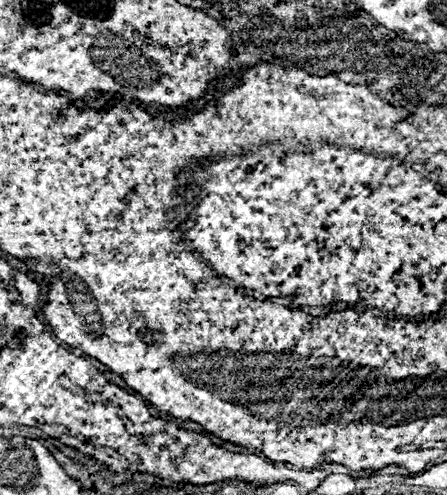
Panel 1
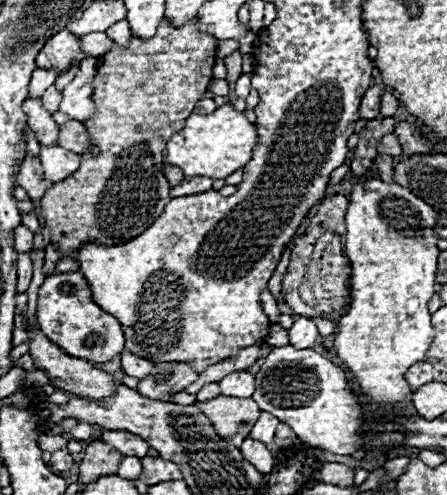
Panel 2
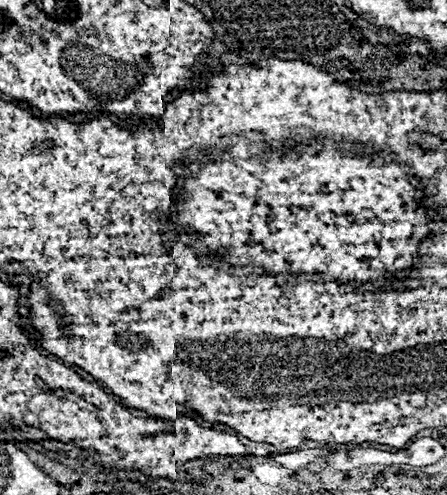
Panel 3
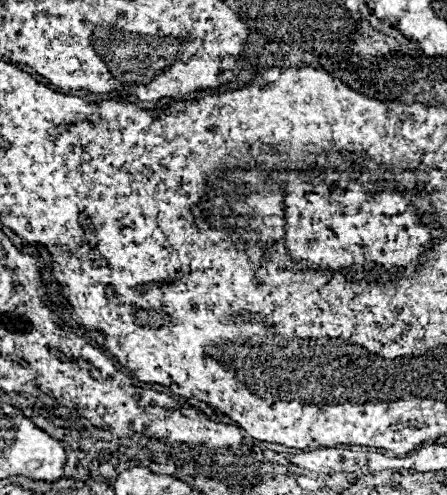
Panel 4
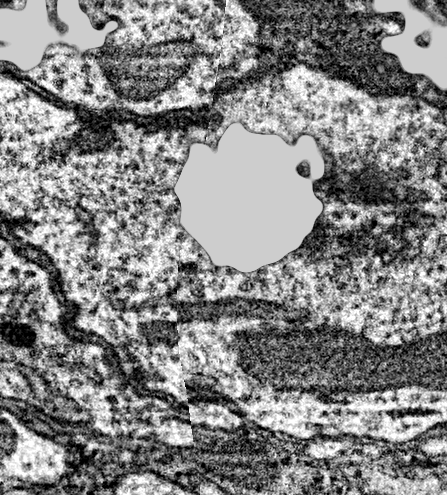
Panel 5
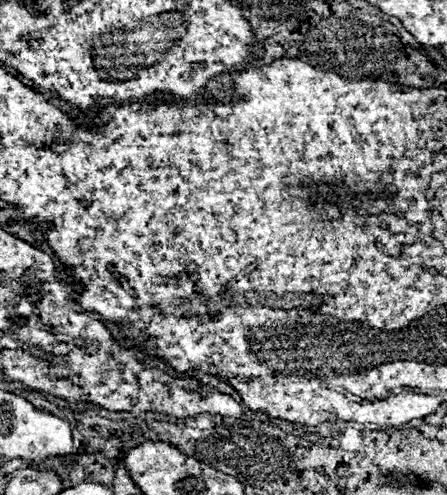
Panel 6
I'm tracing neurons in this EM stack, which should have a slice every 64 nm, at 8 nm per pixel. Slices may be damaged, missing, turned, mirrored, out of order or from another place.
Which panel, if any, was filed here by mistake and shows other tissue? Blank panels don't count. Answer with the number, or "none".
2

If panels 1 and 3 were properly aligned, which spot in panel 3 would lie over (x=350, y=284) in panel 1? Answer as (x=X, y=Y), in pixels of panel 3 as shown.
(x=323, y=264)

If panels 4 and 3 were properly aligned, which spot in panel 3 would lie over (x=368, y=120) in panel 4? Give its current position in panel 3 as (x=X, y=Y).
(x=349, y=116)

